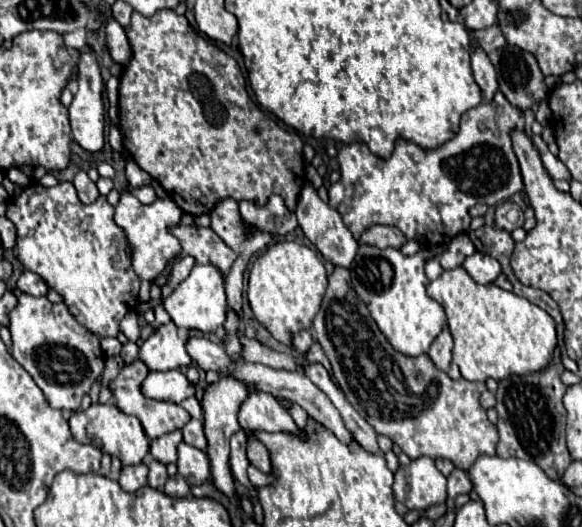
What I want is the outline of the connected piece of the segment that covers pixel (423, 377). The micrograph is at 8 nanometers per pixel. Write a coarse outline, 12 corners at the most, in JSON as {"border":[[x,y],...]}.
{"border":[[335,267],[317,341],[409,459],[495,455],[483,385],[397,353]]}

